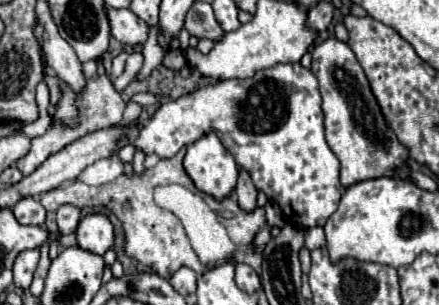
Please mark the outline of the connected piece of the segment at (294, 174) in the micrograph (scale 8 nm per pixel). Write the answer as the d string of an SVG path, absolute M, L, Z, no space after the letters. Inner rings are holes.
M278 64L258 70L252 78L218 80L214 84L200 86L176 100L162 102L156 112L140 126L138 136L132 140L132 146L142 150L144 154L172 158L182 146L200 140L208 132L214 132L226 146L226 150L236 158L236 164L250 174L256 188L264 192L270 202L280 206L286 224L308 230L314 226L324 226L328 222L328 218L338 208L344 192L338 180L338 158L328 148L324 138L320 104L322 100L318 92L318 80L308 68L302 68L300 64Z

